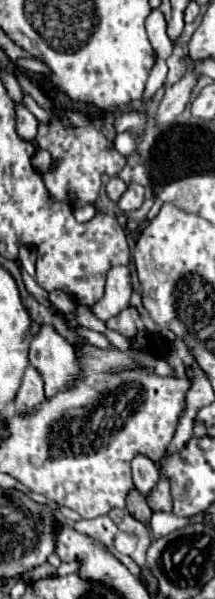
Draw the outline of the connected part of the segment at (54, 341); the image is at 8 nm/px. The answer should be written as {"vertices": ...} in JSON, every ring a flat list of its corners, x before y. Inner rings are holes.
{"vertices":[[40,325,38,335,32,339,30,365,40,371,48,399,78,379,74,347,52,325]]}

